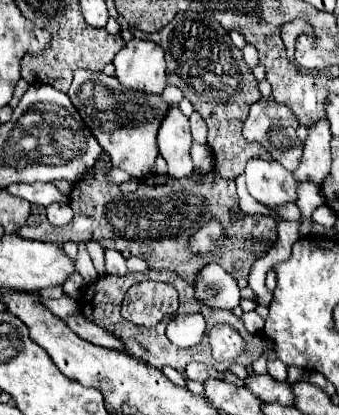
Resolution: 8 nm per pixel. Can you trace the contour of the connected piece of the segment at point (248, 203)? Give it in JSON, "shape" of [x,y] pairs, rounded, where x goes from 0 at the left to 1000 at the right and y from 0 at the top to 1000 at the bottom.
{"shape":[[[705,422],[705,427],[693,431],[693,441],[699,441],[705,499],[711,499],[717,513],[729,513],[729,518],[788,518],[788,513],[794,513],[794,504],[788,504],[782,494],[758,489],[758,484],[735,470],[735,460],[729,460],[729,451],[723,451],[723,427],[717,427],[717,422]]]}

